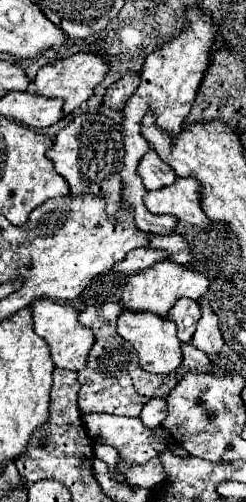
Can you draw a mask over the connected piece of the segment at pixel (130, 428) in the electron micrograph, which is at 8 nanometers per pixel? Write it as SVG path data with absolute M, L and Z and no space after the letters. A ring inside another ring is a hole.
M92 413L92 415L82 415L84 425L88 435L96 441L96 443L106 443L112 445L114 449L118 449L120 457L130 463L130 465L142 465L148 459L156 457L164 447L166 447L166 433L158 431L154 433L152 429L144 427L140 417L118 417L118 415L106 415L106 413Z

